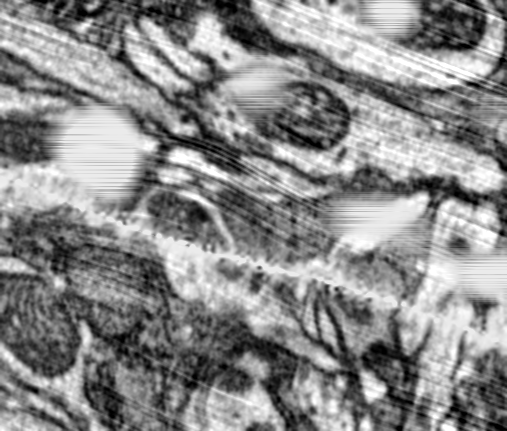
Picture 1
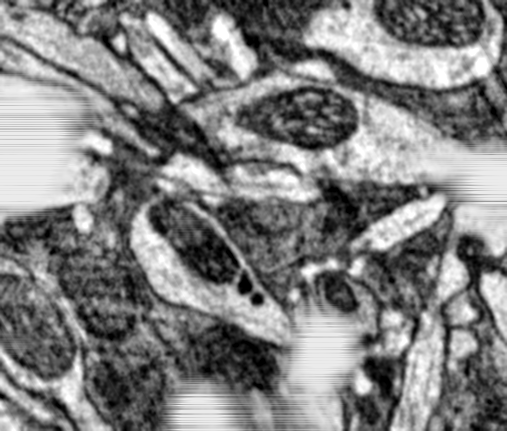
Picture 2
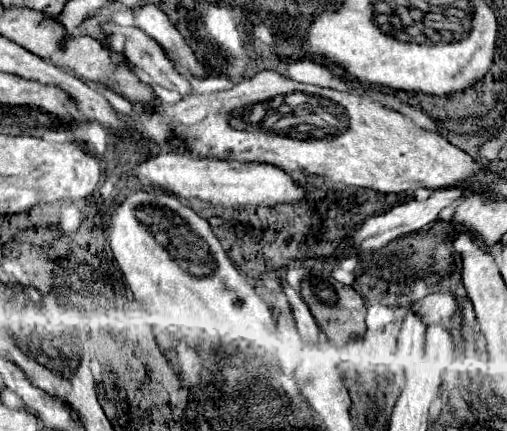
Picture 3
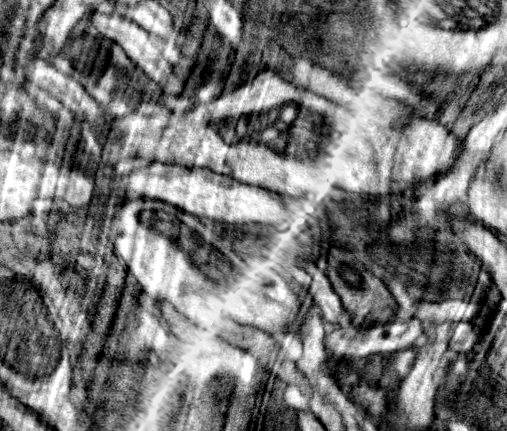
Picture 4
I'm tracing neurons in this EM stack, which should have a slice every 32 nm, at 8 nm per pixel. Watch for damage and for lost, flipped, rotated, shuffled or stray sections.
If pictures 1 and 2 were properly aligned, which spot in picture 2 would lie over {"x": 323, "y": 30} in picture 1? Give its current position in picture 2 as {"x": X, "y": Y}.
{"x": 339, "y": 36}

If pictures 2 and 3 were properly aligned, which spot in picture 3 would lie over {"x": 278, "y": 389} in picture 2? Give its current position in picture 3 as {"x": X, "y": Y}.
{"x": 286, "y": 386}

